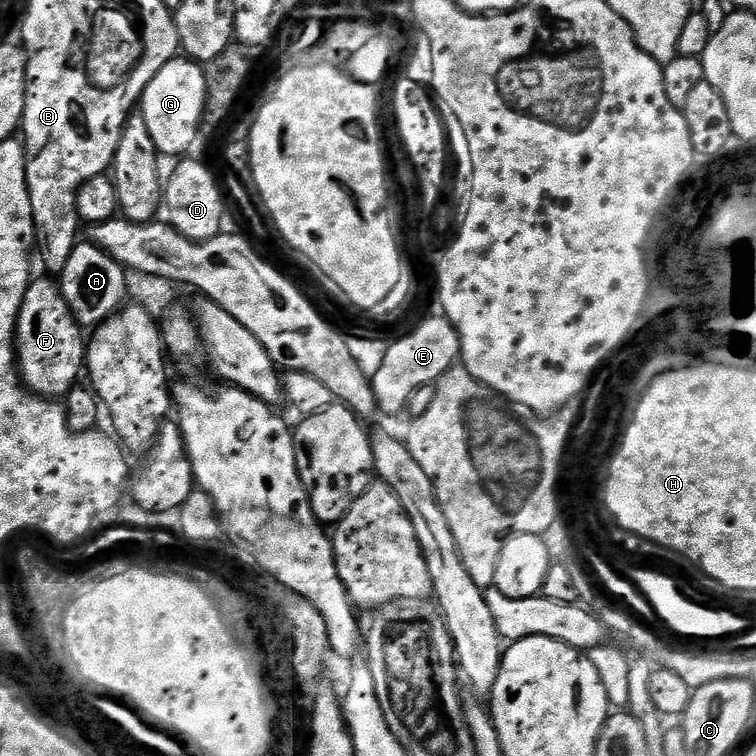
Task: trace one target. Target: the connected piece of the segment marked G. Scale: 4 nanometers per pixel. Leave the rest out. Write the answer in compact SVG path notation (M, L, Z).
M177 58L166 62L166 66L154 74L154 82L146 86L138 110L146 118L150 138L154 138L154 146L161 157L180 158L193 151L192 143L197 143L200 134L200 119L204 116L205 102L206 78L204 68L197 61Z

